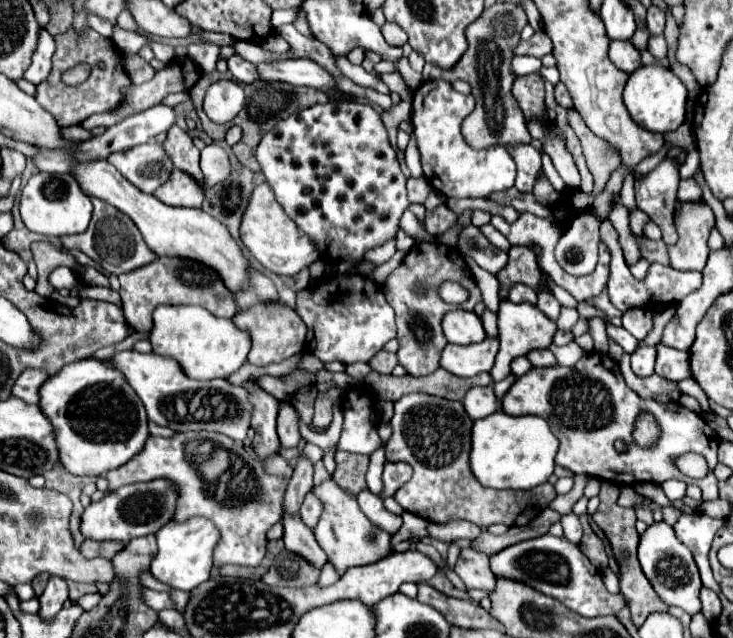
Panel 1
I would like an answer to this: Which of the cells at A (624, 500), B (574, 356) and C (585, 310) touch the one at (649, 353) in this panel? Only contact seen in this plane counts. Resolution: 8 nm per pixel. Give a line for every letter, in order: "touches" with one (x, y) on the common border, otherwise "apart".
A: apart
B: apart
C: apart

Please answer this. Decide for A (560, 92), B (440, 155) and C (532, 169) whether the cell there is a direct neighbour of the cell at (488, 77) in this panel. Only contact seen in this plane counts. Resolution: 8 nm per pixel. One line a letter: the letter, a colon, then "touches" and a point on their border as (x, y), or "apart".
A: apart
B: touches (463, 135)
C: touches (518, 144)

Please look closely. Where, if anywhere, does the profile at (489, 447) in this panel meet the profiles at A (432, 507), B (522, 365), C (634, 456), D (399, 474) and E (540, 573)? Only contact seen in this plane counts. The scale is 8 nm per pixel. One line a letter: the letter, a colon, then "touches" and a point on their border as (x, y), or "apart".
A: touches (491, 487)
B: apart
C: touches (545, 420)
D: apart
E: apart

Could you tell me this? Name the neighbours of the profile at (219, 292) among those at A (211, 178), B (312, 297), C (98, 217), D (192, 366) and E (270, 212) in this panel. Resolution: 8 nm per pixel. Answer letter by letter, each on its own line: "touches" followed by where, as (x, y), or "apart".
A: apart
B: apart
C: touches (139, 267)
D: touches (185, 305)
E: apart

